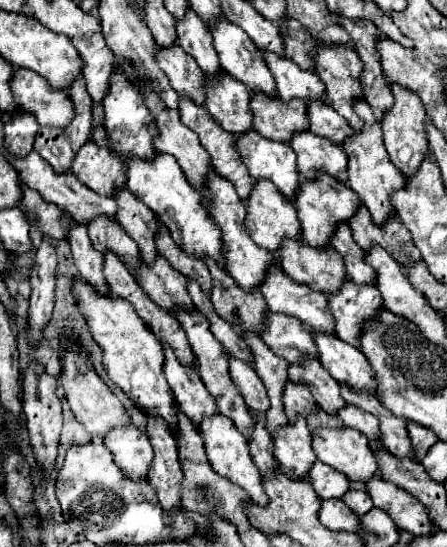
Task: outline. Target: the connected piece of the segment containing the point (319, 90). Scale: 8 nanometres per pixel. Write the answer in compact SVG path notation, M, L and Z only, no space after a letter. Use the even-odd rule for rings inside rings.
M259 49L259 53L277 83L277 95L281 99L285 99L285 101L289 101L293 97L313 99L313 97L323 95L325 89L321 87L321 79L317 79L317 75L313 75L313 71L303 71L297 63L293 63L291 59L279 57L273 51Z

